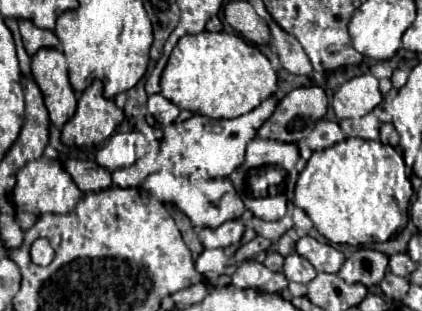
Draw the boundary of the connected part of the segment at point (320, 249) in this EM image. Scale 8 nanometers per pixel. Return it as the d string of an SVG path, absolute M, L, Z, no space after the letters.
M302 236L296 242L296 252L306 258L316 272L338 272L346 260L340 250L312 236Z

